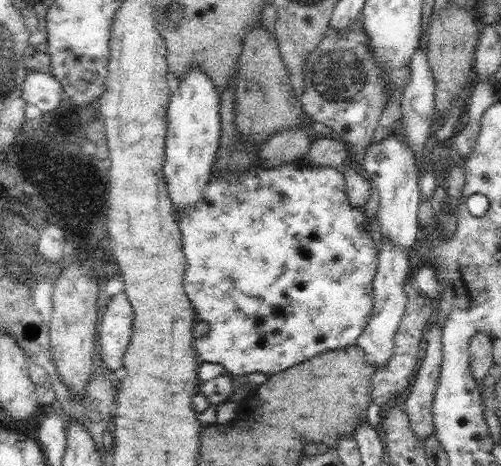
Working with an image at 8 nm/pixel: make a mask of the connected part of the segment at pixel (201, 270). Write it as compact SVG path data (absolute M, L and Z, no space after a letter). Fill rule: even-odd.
M304 160L293 161L293 163L291 163L291 161L289 161L289 163L281 163L281 166L279 167L261 167L256 164L256 166L251 166L249 169L245 169L245 172L241 171L240 174L235 173L235 171L219 173L217 168L213 166L211 179L209 179L207 187L204 189L202 201L199 204L196 204L196 206L192 206L192 210L188 210L188 212L180 212L178 220L178 228L182 235L182 250L186 261L183 288L193 306L193 310L195 310L196 321L205 322L210 327L209 334L194 340L195 350L203 361L219 363L228 373L231 373L235 377L241 377L245 374L253 374L253 372L262 372L271 376L284 371L287 368L291 368L296 364L304 363L306 360L319 355L323 351L350 347L357 344L357 340L359 340L359 337L363 334L363 330L367 327L367 324L371 319L371 313L373 312L373 280L378 268L378 247L375 245L373 237L371 237L372 231L368 228L368 214L366 214L366 206L365 208L356 208L355 206L352 206L352 203L346 194L345 187L345 176L340 170L333 167L307 167L304 165Z

